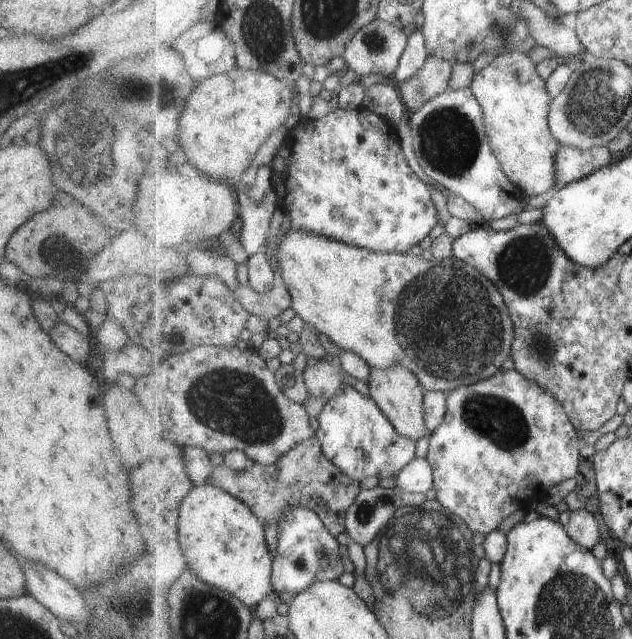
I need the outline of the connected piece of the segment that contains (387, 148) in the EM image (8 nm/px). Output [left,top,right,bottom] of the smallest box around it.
[270,105,437,254]

